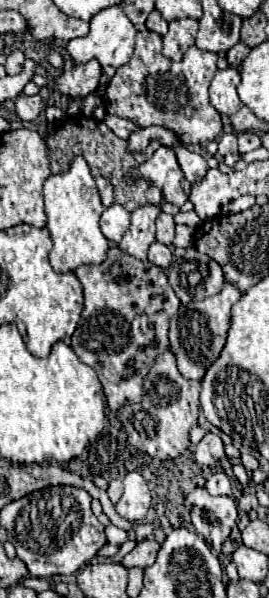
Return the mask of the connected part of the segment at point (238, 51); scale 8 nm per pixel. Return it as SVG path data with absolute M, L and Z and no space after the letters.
M239 42L239 44L235 44L229 52L227 52L227 62L229 62L229 66L231 68L239 68L241 66L241 62L245 60L245 56L249 54L249 46L245 46L243 42Z

